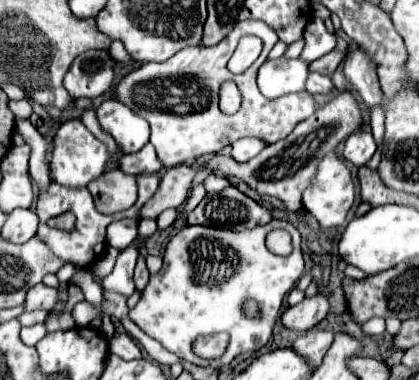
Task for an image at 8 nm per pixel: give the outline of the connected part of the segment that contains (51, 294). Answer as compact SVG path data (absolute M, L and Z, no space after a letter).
M45 283L35 285L25 299L25 309L33 311L33 309L45 309L45 311L53 311L55 305L59 303L59 293L53 287L47 287Z

